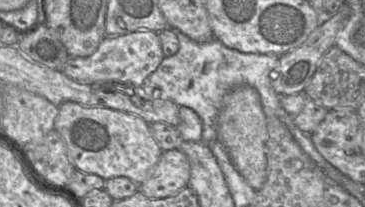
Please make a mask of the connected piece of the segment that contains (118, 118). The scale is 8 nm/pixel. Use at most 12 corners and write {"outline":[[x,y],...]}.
{"outline":[[65,102],[54,129],[75,168],[140,185],[163,152],[149,123]]}

